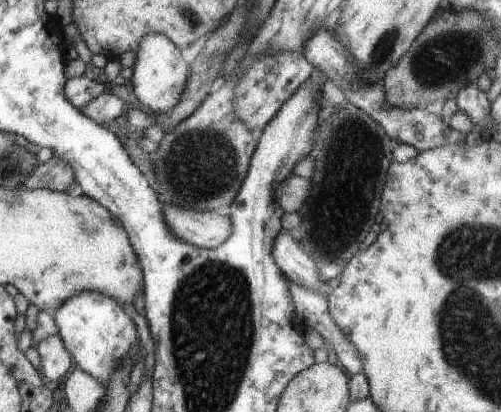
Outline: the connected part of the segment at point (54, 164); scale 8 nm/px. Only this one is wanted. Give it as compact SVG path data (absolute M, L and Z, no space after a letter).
M53 156L49 161L43 162L24 181L23 187L30 190L50 189L67 192L76 183L71 166L64 159Z

